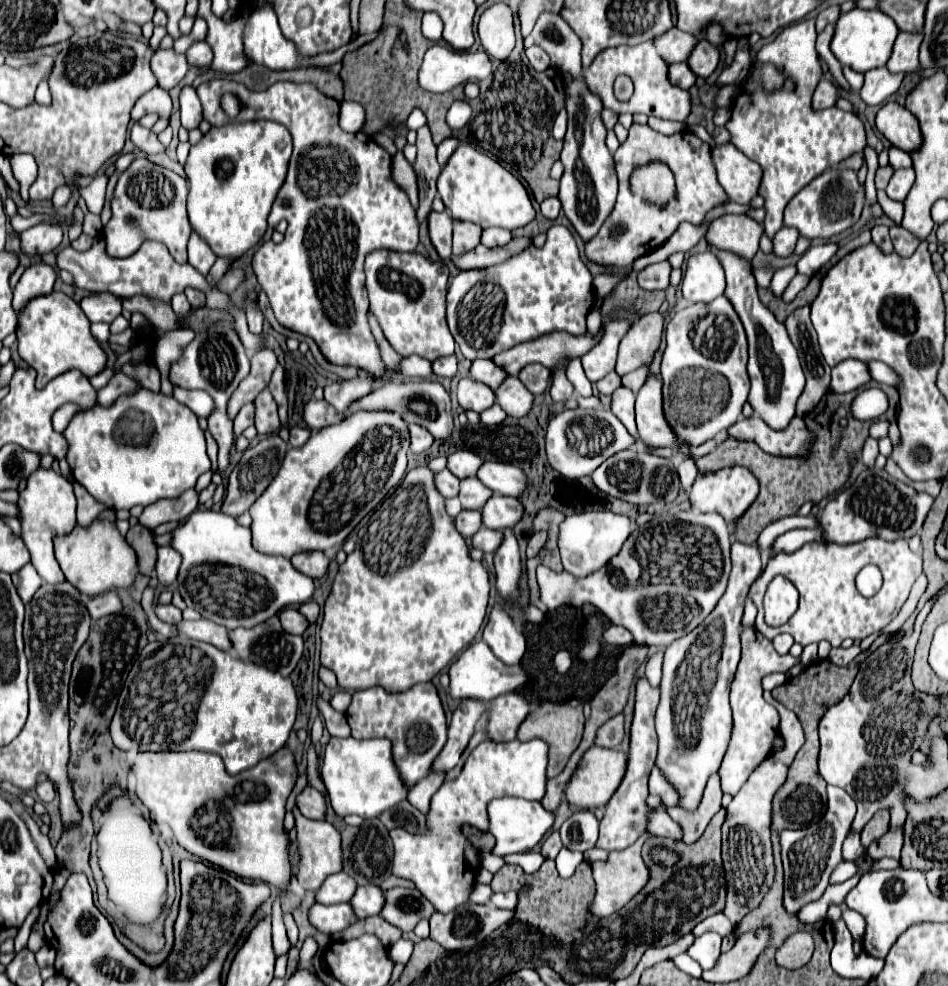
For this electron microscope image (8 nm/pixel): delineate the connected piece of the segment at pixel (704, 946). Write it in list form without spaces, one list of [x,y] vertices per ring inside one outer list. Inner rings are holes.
[[[707,932],[699,938],[695,938],[695,944],[687,950],[691,958],[695,958],[703,970],[711,970],[717,966],[717,960],[721,956],[721,936],[715,932]]]

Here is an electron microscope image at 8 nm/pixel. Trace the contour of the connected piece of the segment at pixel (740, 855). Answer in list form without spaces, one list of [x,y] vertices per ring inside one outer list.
[[[765,692],[765,700],[773,704],[781,714],[781,736],[785,740],[783,750],[769,756],[761,768],[757,768],[745,786],[733,796],[731,804],[727,806],[727,818],[723,824],[723,866],[727,874],[727,906],[725,916],[739,926],[743,916],[757,908],[769,888],[775,882],[775,862],[773,862],[773,848],[771,848],[771,812],[773,812],[773,796],[785,784],[787,772],[791,762],[795,760],[797,752],[805,744],[805,732],[795,712],[773,700],[771,692]]]

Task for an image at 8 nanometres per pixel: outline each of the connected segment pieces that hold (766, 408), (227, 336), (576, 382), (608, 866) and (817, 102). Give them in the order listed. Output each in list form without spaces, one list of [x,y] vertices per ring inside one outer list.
[[[709,246],[709,250],[719,258],[725,270],[725,278],[727,278],[725,296],[733,302],[733,308],[739,314],[747,332],[747,340],[749,340],[747,368],[749,368],[749,378],[751,378],[751,392],[749,392],[747,402],[753,406],[755,414],[767,420],[771,428],[781,430],[795,416],[795,402],[805,386],[805,374],[799,362],[797,348],[793,346],[787,334],[787,328],[781,322],[777,322],[775,316],[761,304],[751,262],[743,256],[735,256],[733,252],[721,250],[715,246]]]
[[[223,320],[211,324],[205,332],[197,334],[193,342],[185,348],[179,364],[173,364],[169,372],[169,380],[173,384],[179,384],[181,388],[205,390],[213,398],[215,408],[209,416],[209,430],[219,444],[219,470],[227,468],[229,454],[233,448],[233,422],[227,418],[227,400],[247,374],[249,374],[249,356],[245,352],[245,346],[239,334],[235,332],[233,324]]]
[[[571,360],[567,364],[567,378],[569,382],[575,386],[575,390],[581,394],[581,396],[593,396],[593,386],[589,382],[589,378],[585,376],[583,372],[583,366],[579,360]]]
[[[651,834],[643,836],[633,846],[629,846],[621,852],[609,852],[607,860],[599,860],[599,862],[591,864],[595,882],[597,882],[597,894],[595,894],[595,900],[591,904],[591,912],[595,916],[605,918],[605,916],[611,916],[611,914],[619,912],[633,896],[637,896],[645,888],[645,884],[649,882],[649,868],[641,860],[641,846],[647,838],[651,838]]]
[[[821,78],[813,92],[813,110],[831,108],[835,104],[835,98],[837,98],[837,86],[833,86],[831,82]]]

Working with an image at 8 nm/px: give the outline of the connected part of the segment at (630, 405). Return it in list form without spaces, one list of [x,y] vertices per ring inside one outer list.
[[[623,388],[613,396],[613,414],[625,424],[633,438],[637,438],[635,428],[635,394],[629,388]]]

